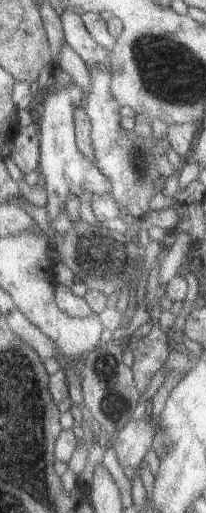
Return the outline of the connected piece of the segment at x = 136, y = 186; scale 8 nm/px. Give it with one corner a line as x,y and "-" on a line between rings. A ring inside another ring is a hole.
91,66
91,68
88,68
88,74
89,90
87,90
87,94
84,94
82,97
81,106
83,110
85,110
85,114
87,114
87,118
90,122
91,148
93,148
94,156
93,163
97,167
97,170
109,180
109,196
115,200
115,204
117,204
119,208
123,208
125,214
131,214
131,216
139,219
162,202
159,195
161,190
156,189
154,185
157,179
162,181
163,178
161,174
157,172
158,156
155,151
157,143
150,136
141,138
141,136
133,134
131,130
123,130
119,125
121,116
118,109
120,106
115,102
115,99
109,92
110,71
99,70
99,68

